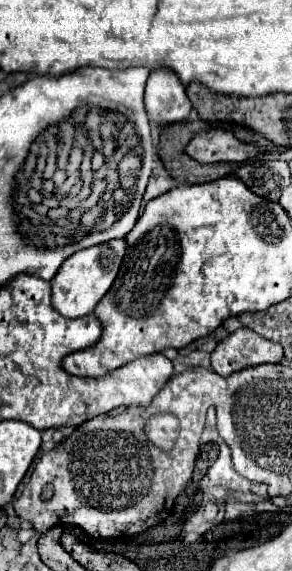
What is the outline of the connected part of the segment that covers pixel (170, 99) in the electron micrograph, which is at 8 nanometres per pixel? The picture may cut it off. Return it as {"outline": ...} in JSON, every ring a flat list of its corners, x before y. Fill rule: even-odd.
{"outline":[[169,68,153,70,145,88,145,108,157,126,185,120,191,112,185,86]]}

